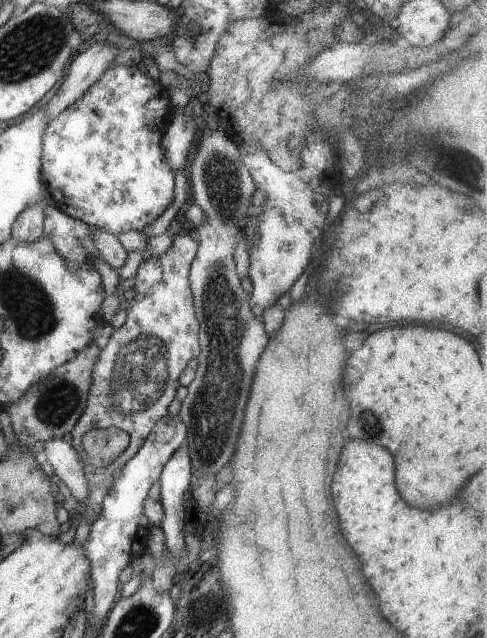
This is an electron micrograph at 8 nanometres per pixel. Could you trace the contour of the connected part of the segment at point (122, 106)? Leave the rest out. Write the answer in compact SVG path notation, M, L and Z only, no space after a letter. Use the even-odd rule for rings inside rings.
M123 64L107 68L105 74L87 90L87 93L83 94L83 97L79 98L75 104L71 104L69 108L63 110L57 118L53 118L45 130L43 136L43 156L41 158L41 177L44 188L47 188L47 192L51 194L50 203L52 206L69 217L85 222L89 227L103 229L113 235L118 236L120 233L127 233L130 230L141 232L147 224L151 224L156 218L159 218L174 203L174 173L167 166L165 152L163 152L163 146L161 146L163 134L165 134L166 128L173 118L174 107L170 100L169 90L165 89L159 81L155 81L147 76L144 69L123 66Z

